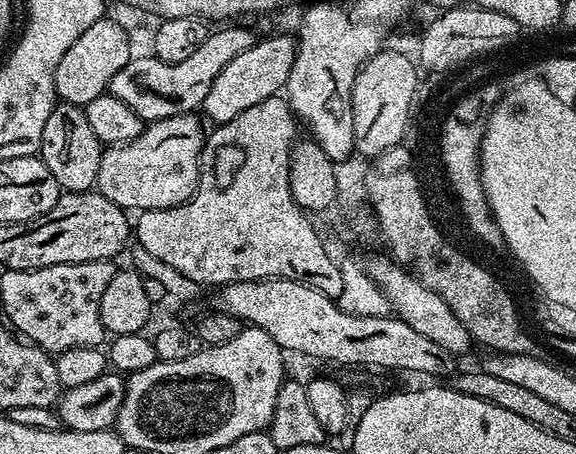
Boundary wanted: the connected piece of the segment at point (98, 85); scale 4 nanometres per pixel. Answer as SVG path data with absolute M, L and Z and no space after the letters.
M105 16L97 20L97 24L92 24L90 28L85 28L81 32L79 39L73 43L73 48L61 56L61 64L57 64L57 76L55 77L55 92L62 101L72 102L74 106L87 107L89 100L97 100L97 96L108 93L113 76L125 68L125 64L131 61L133 51L131 51L131 42L127 39L127 34L123 31L123 26L119 22L114 22L111 16Z

